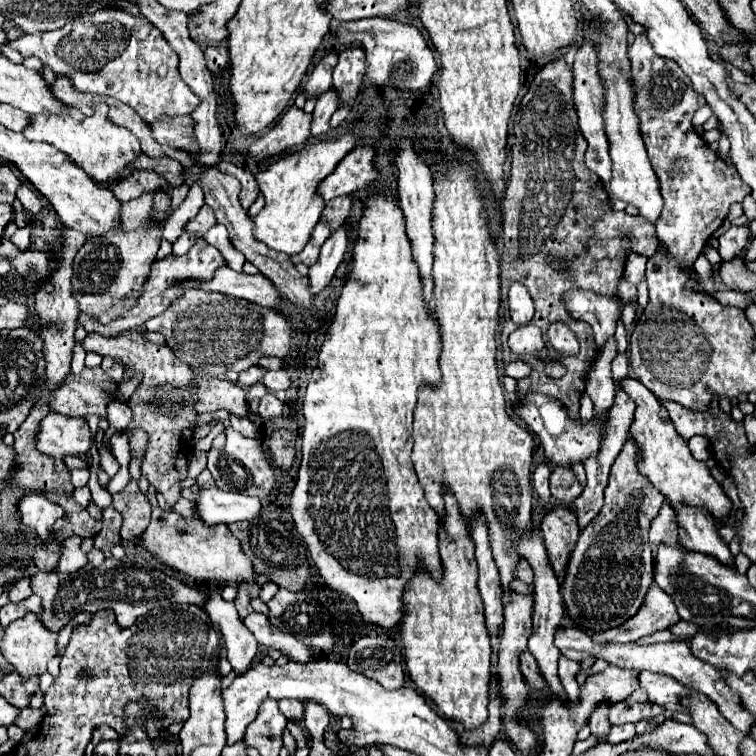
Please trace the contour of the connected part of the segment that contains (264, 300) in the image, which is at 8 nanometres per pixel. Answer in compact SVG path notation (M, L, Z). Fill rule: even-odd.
M227 266L215 270L213 278L209 282L199 280L183 280L183 288L201 288L205 292L219 292L233 298L243 298L259 306L277 306L279 304L279 290L271 282L267 282L261 274L247 276L243 272L235 272Z

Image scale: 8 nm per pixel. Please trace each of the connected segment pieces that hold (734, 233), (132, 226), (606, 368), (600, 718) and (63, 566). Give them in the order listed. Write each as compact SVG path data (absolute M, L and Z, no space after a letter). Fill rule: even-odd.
M747 224L737 228L731 226L731 230L727 230L721 238L719 238L719 252L723 252L723 260L731 260L733 256L741 254L745 250L745 246L749 244L749 230Z
M143 194L139 196L137 200L131 200L131 202L125 202L121 206L121 224L119 228L121 230L141 230L143 226L149 226L151 224L151 210L153 210L153 194Z
M611 338L607 340L601 356L595 360L595 366L591 368L589 374L589 384L585 394L595 404L595 416L607 412L617 396L617 386L613 384L613 376L611 376L611 360L615 354L617 354L617 342L615 338Z
M607 704L599 706L599 710L595 710L595 714L589 720L591 734L597 738L597 742L601 742L609 734L609 730L611 730L611 724L607 722L607 710L609 710Z
M71 536L64 542L64 551L59 560L56 573L77 572L88 563L86 555L81 551L80 545L83 539L79 536Z

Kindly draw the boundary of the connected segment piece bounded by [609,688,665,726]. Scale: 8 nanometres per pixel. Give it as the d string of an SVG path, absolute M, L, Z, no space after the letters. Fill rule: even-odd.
M635 690L635 694L631 694L629 698L625 698L623 702L617 702L615 706L611 706L609 710L609 722L613 726L617 724L627 724L627 722L639 722L643 718L657 718L663 716L665 710L657 704L653 704L647 698L645 690Z

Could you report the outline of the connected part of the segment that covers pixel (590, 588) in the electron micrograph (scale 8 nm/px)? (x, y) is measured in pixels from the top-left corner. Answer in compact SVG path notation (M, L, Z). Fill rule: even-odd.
M627 440L617 456L609 484L605 488L605 504L591 524L581 530L581 536L569 556L565 580L561 584L563 604L575 626L593 632L603 632L625 624L637 614L643 598L651 586L651 562L649 526L659 514L663 494L641 478L635 466L637 446Z

